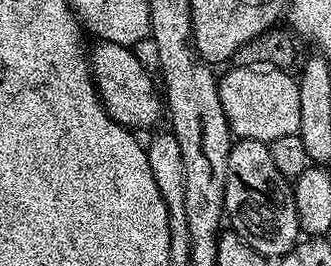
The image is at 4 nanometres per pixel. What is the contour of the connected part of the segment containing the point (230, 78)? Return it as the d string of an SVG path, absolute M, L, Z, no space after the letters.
M259 64L256 66L231 65L226 75L218 78L220 104L224 108L224 116L230 125L231 135L235 139L251 138L267 144L280 140L280 136L292 136L300 128L300 92L295 75L276 66Z

